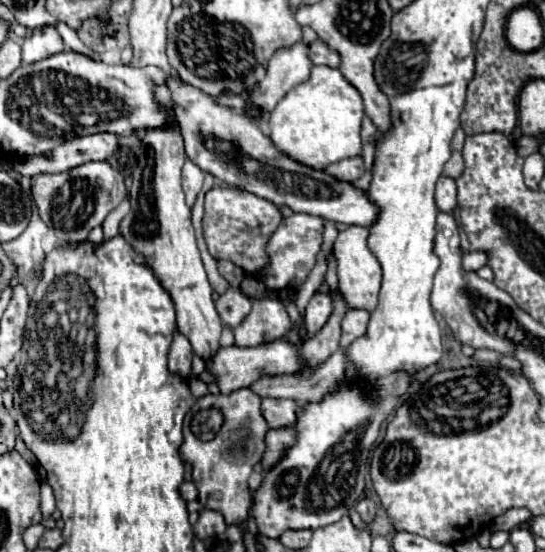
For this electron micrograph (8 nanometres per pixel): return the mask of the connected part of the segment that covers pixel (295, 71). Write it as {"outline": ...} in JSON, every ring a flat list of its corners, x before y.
{"outline":[[295,43,293,47,277,49,269,59,269,69,265,79,247,97,247,103,263,107,265,113,271,113,275,105,297,83,305,83,305,79,309,79,311,67,313,63,309,59,307,43]]}

